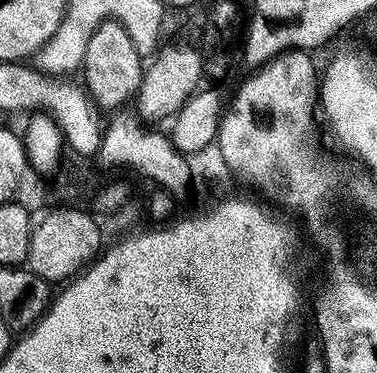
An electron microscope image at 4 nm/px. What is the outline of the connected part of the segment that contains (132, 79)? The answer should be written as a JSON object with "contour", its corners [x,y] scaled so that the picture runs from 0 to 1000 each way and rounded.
{"contour":[[[273,51],[244,88],[244,99],[233,99],[233,121],[223,131],[212,182],[212,201],[228,209],[223,233],[239,263],[273,300],[302,303],[332,290],[374,233],[379,188],[379,150],[369,147],[361,121],[350,121],[340,78],[329,78],[318,56]]]}

